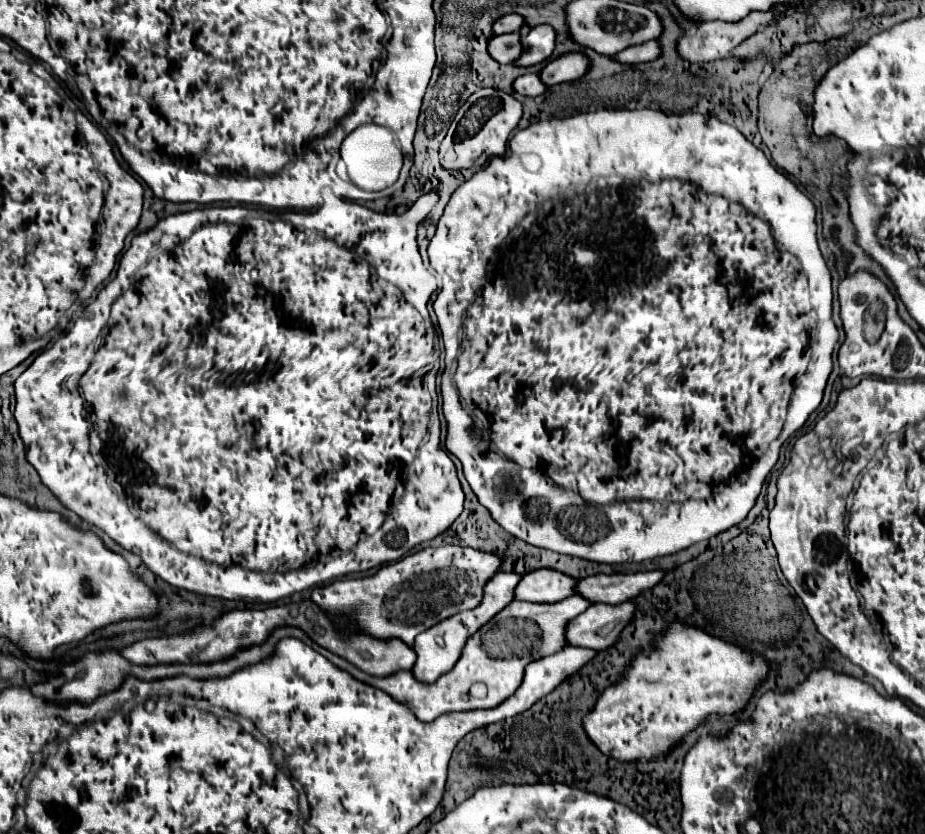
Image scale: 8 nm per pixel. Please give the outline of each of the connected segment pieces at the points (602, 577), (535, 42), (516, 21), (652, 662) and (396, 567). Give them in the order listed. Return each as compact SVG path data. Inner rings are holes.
M664 570L636 572L636 574L596 574L582 578L578 584L578 594L604 604L622 604L640 596L646 590L652 590L664 580Z
M542 24L542 26L532 28L532 32L528 36L524 36L522 40L524 40L524 56L520 56L520 60L516 64L532 66L532 64L544 62L552 56L552 50L556 44L556 30L548 24Z
M506 14L496 20L494 24L494 34L506 34L506 32L518 32L524 26L524 16L518 14Z
M676 622L656 640L656 650L652 654L640 654L624 678L616 686L604 690L596 708L584 716L584 730L604 754L616 760L650 760L676 746L684 734L694 730L704 720L706 714L732 714L740 710L760 680L766 678L766 670L768 664L762 658L746 654L738 646L716 640L702 628Z
M468 546L424 548L404 560L380 568L372 576L336 580L332 584L318 586L312 592L312 600L320 608L326 608L326 612L334 618L356 618L356 622L372 636L398 636L406 644L414 644L416 636L432 628L438 620L446 620L462 610L478 608L484 598L486 582L500 572L502 564L504 560L498 554Z

